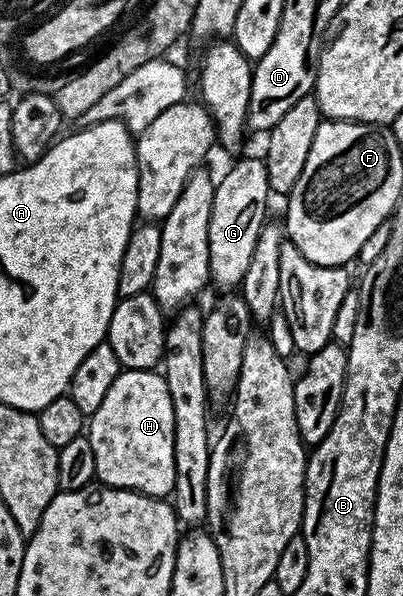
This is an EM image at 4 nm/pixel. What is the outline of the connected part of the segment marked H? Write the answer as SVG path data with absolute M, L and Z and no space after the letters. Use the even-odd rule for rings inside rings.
M120 371L101 406L85 428L93 446L95 480L100 485L129 489L144 496L168 497L175 484L173 403L166 378L158 371Z

